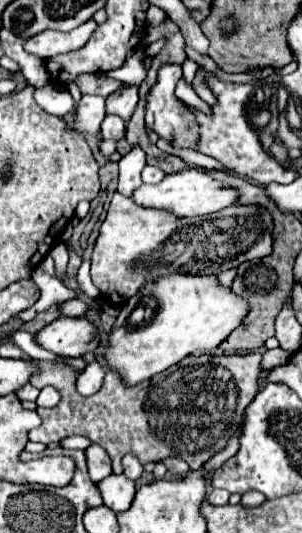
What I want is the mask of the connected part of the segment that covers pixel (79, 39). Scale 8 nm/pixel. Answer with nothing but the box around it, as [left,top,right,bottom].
[25,19,97,60]

